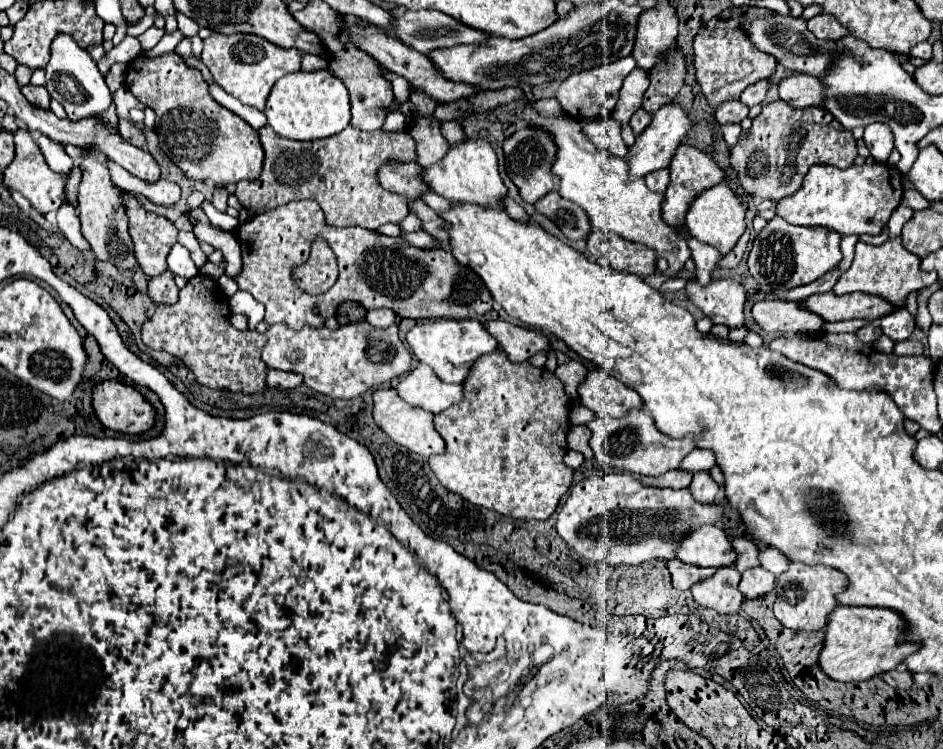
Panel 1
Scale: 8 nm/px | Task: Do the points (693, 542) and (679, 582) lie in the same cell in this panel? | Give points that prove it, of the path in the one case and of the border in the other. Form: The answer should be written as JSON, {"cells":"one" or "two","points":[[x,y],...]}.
{"cells":"two","points":[[677,558],[687,564],[694,564],[695,566],[711,567],[717,569]]}

